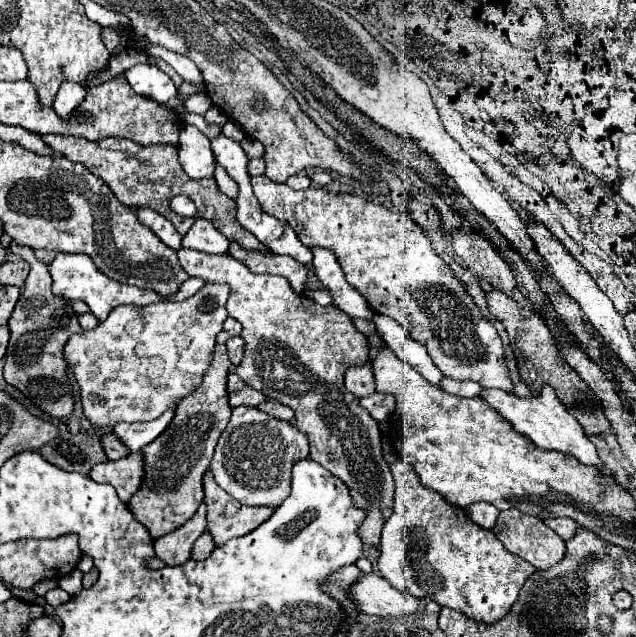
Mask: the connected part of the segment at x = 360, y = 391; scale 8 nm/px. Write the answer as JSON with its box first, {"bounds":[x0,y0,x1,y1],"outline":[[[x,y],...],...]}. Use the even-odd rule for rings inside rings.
{"bounds":[345,359,375,397],"outline":[[[367,359],[363,365],[353,365],[345,371],[345,387],[357,397],[367,397],[375,391],[375,381],[371,375],[371,359]]]}

